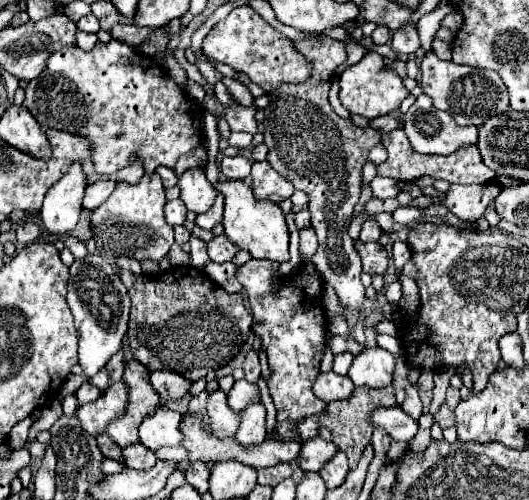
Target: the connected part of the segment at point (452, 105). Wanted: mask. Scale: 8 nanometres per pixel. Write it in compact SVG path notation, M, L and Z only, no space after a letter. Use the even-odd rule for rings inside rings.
M426 52L420 62L420 86L432 98L434 108L448 112L458 126L480 126L486 116L508 112L508 92L502 78L494 70L460 66L440 60L434 52Z

